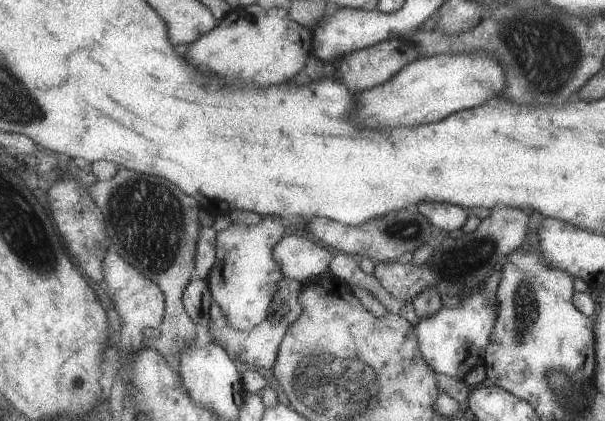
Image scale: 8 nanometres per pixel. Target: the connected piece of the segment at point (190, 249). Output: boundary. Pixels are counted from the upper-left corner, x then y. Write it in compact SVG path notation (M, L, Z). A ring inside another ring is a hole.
M120 169L114 179L92 185L90 195L102 213L106 213L106 227L118 253L164 290L166 309L160 335L144 338L142 347L158 350L181 379L181 351L194 346L198 333L193 317L186 311L183 295L196 269L194 259L203 226L198 213L202 207L178 185L172 185L172 181L130 169Z

